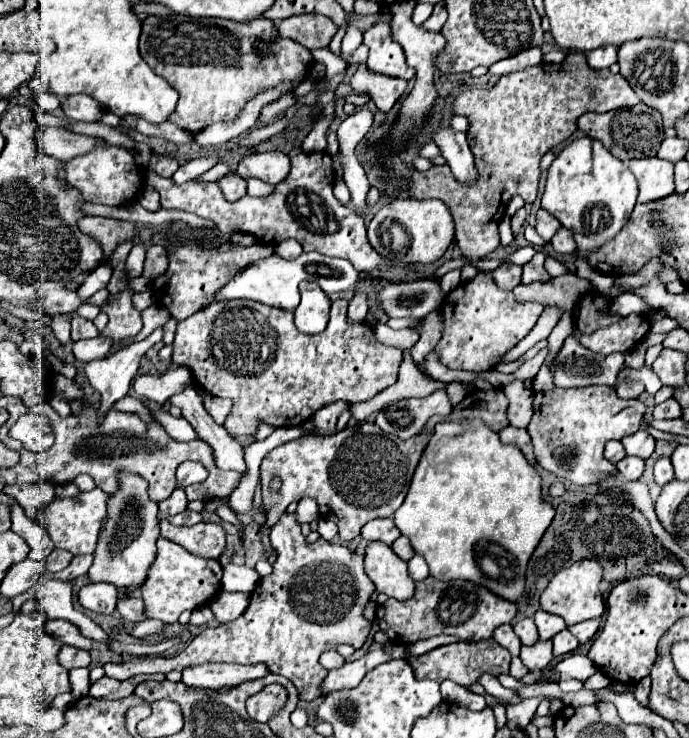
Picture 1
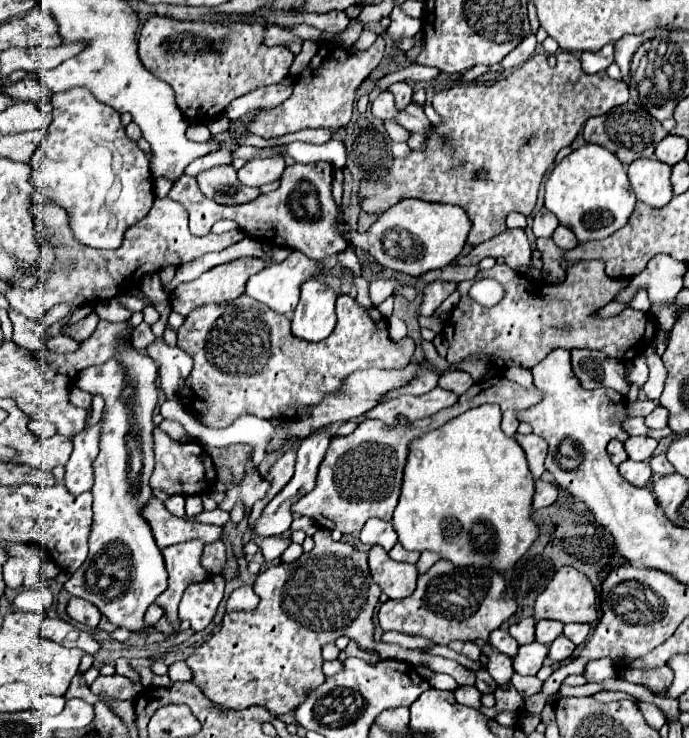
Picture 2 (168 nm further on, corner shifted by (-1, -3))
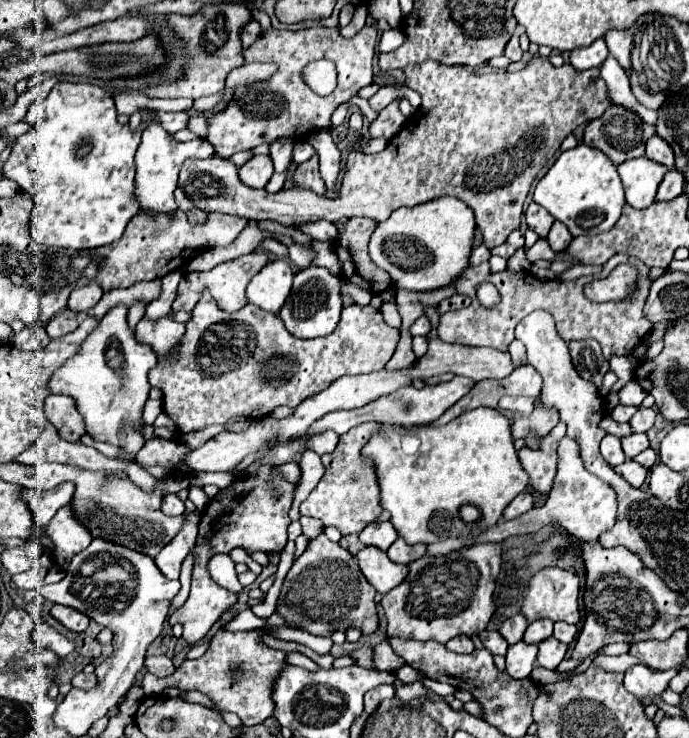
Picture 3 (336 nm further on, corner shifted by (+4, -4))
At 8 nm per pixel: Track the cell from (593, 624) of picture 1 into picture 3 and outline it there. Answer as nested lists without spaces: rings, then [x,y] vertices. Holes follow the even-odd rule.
[[[555,623],[555,633],[553,633],[553,637],[557,637],[559,641],[563,641],[563,643],[573,643],[573,639],[575,639],[575,635],[577,635],[577,627],[575,625],[569,625],[569,623]]]

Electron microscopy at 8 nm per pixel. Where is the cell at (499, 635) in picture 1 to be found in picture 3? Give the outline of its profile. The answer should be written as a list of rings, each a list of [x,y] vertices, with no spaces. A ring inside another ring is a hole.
[[[483,631],[481,633],[481,641],[493,655],[505,655],[507,653],[509,643],[497,631]]]

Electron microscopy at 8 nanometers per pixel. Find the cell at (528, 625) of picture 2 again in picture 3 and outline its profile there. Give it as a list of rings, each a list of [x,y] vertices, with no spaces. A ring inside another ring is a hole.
[[[515,615],[515,617],[507,619],[507,621],[503,621],[499,633],[507,639],[509,645],[515,645],[517,641],[523,639],[525,629],[527,629],[527,619],[523,615]]]

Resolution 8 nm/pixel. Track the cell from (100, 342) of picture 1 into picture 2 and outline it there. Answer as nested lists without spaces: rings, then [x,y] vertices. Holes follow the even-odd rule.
[[[64,334],[44,338],[42,342],[44,342],[44,348],[48,348],[50,352],[74,352],[78,348],[78,342],[72,340],[70,336],[64,336]]]

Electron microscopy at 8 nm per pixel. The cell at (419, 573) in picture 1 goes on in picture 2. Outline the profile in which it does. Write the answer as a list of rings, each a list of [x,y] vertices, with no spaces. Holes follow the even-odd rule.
[[[424,552],[422,556],[420,556],[420,560],[418,560],[418,564],[416,564],[416,568],[418,568],[418,572],[426,572],[434,562],[438,562],[440,560],[440,554],[436,554],[436,552]]]

